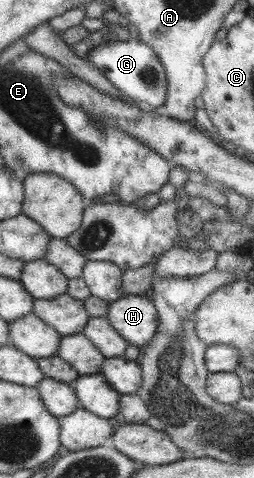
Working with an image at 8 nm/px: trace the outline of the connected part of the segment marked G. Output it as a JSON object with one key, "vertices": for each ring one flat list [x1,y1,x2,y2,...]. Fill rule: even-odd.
{"vertices":[[118,38,105,39,90,49,87,59,119,92,119,96,115,96,117,99,134,100,149,105,153,110,162,110,167,91,165,70,156,53,142,41,137,38,120,41]]}

